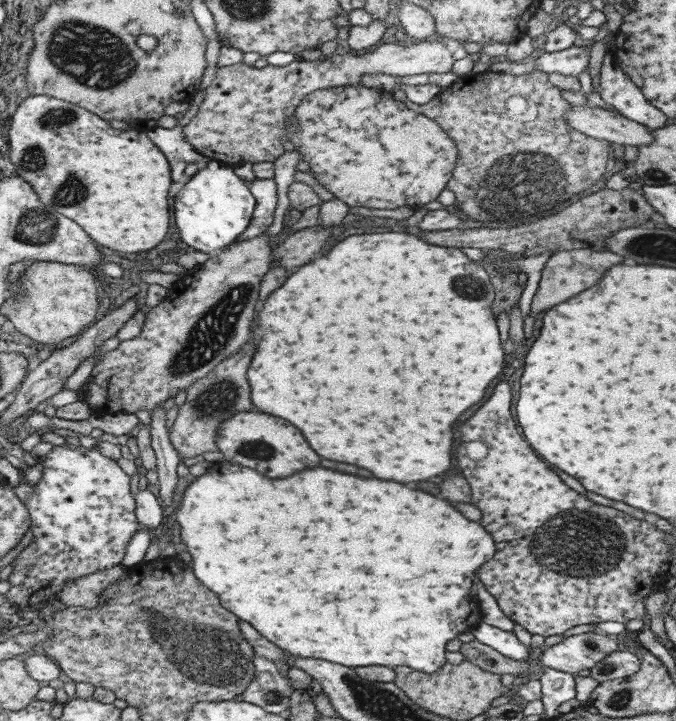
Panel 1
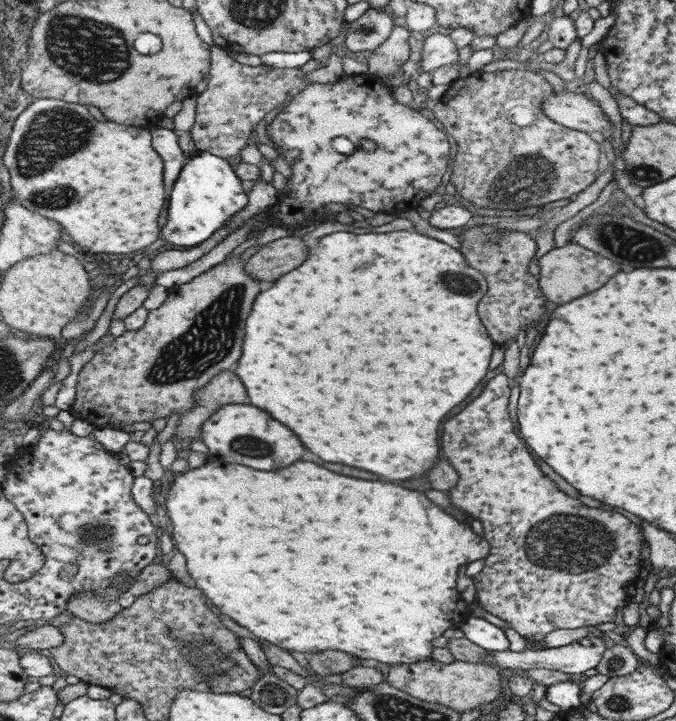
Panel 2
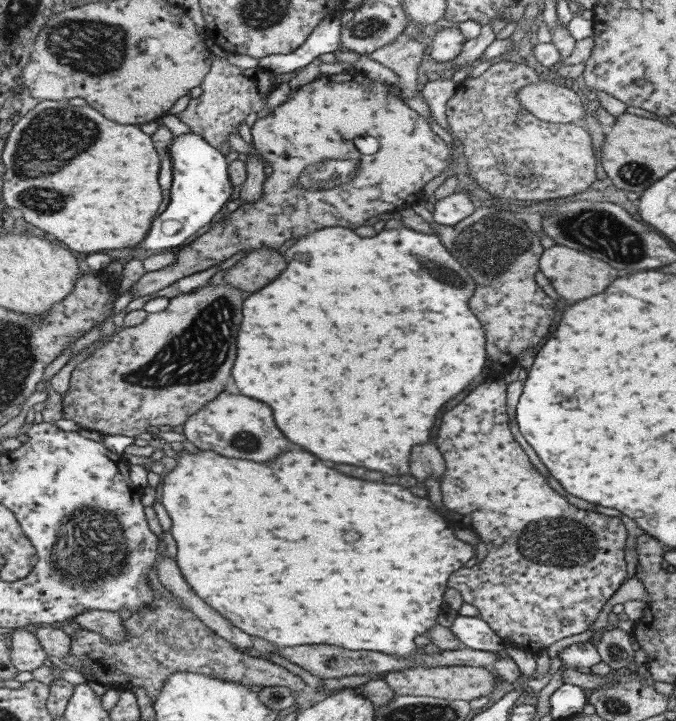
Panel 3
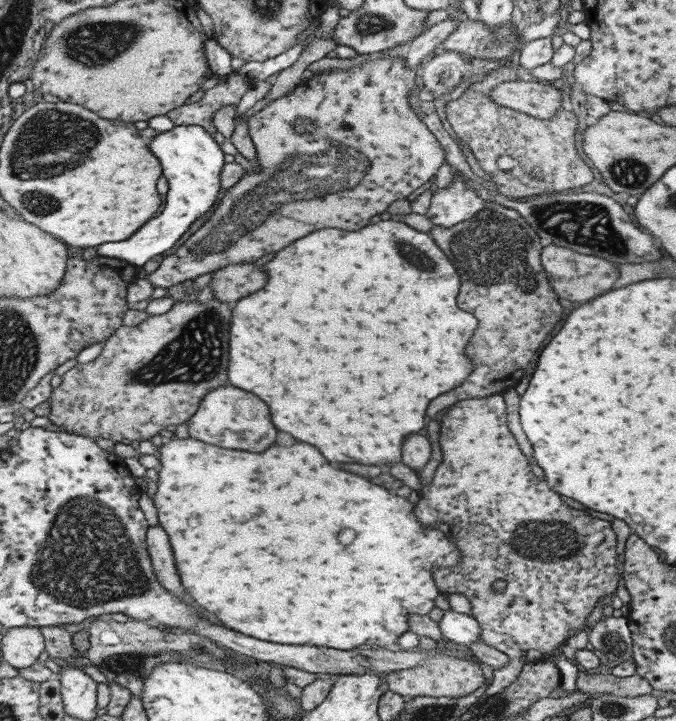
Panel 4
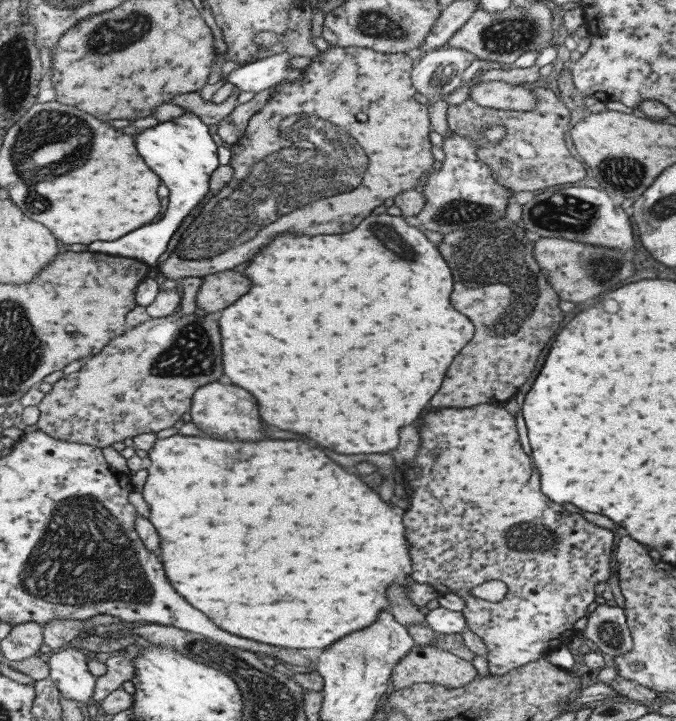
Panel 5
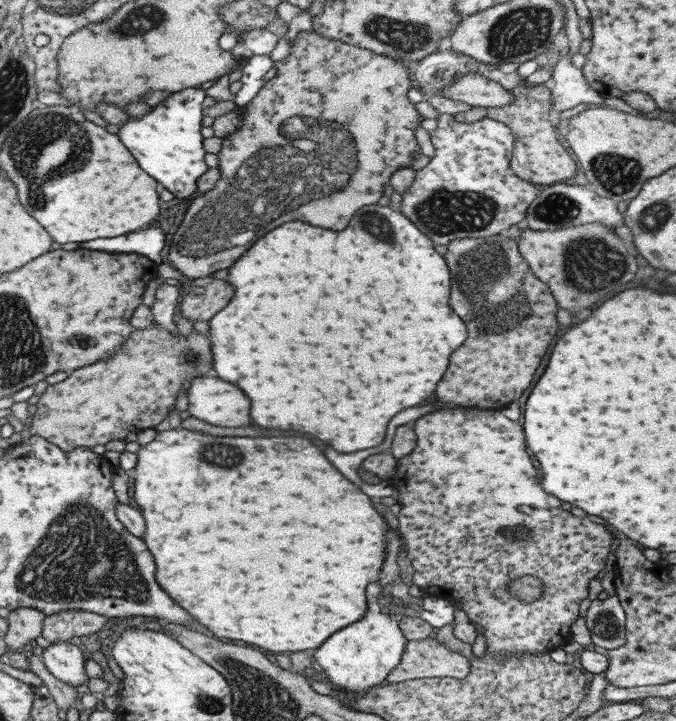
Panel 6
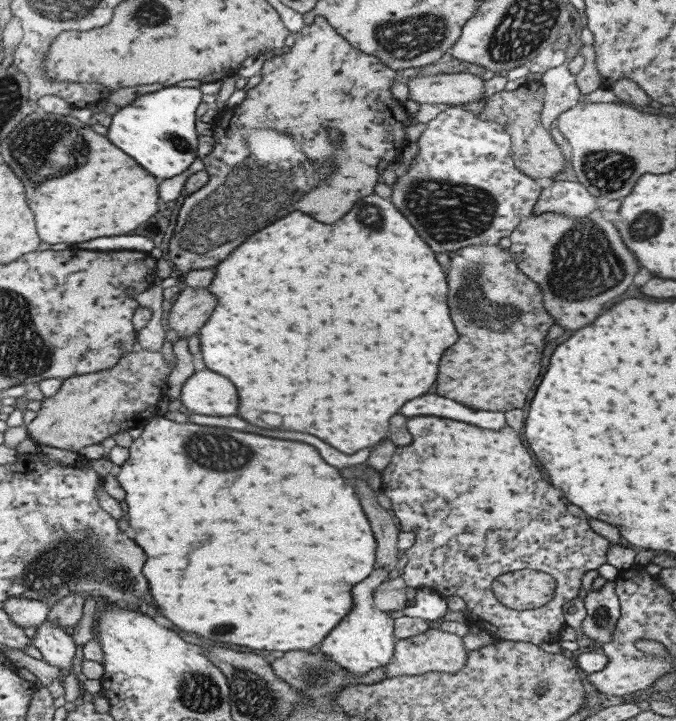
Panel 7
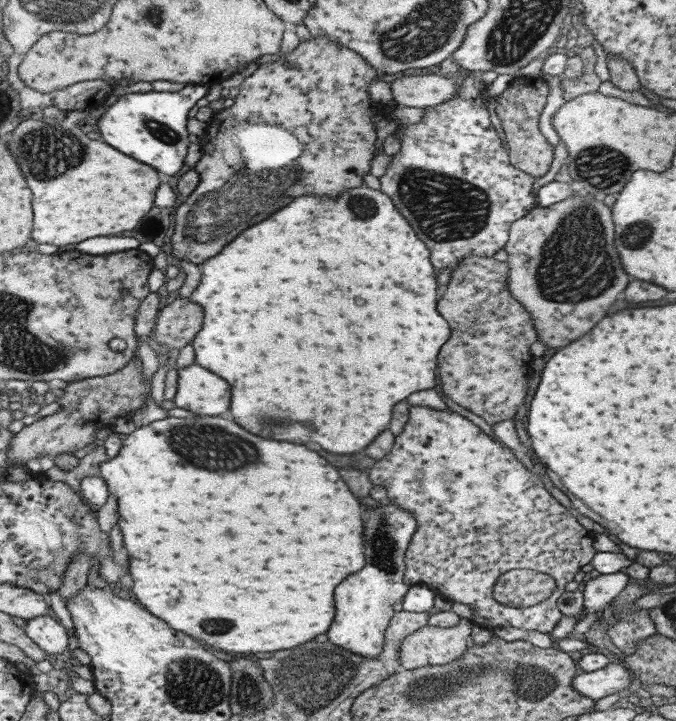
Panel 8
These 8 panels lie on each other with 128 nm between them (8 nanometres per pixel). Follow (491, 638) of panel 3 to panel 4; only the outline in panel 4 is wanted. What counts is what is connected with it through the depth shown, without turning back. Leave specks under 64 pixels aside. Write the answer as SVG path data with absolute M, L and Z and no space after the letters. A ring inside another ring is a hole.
M451 609L443 611L441 619L436 622L443 637L447 640L468 647L475 641L481 641L478 638L479 625L469 614L458 613Z

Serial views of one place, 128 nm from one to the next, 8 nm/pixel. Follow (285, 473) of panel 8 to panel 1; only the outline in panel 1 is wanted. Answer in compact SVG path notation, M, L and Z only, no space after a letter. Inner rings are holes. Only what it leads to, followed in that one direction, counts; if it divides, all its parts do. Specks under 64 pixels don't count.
M231 464L211 466L210 470L206 473L195 477L195 479L189 483L181 494L180 504L175 503L175 507L169 511L169 517L174 521L176 525L175 544L187 551L187 554L191 556L191 570L193 576L205 587L209 588L211 592L215 592L219 596L219 602L223 604L223 608L227 608L229 612L233 612L239 620L243 622L249 622L263 638L267 638L269 642L273 642L275 646L292 656L300 656L301 658L319 658L319 660L329 660L329 662L335 662L335 664L343 664L347 668L359 668L369 667L371 664L379 664L379 666L409 666L409 668L415 668L415 671L431 674L431 672L437 672L439 668L446 664L445 661L445 643L447 640L456 638L457 634L461 632L471 632L472 628L479 622L481 622L481 612L477 601L469 602L469 588L471 588L471 582L473 582L473 572L485 563L485 560L489 560L495 552L495 545L491 535L485 532L477 522L469 522L465 520L457 510L453 510L445 500L437 500L433 498L431 494L425 494L425 492L419 492L419 490L411 490L411 488L405 488L401 484L395 484L395 482L387 482L387 480L375 480L375 478L357 478L357 476L351 476L351 474L341 474L341 472L333 472L333 470L325 470L325 468L309 468L309 470L303 470L303 472L297 472L295 476L287 476L283 480L267 480L265 476L259 476L257 472L253 472L251 468L241 468L241 466L231 466L229 470L223 468L223 466L231 466Z

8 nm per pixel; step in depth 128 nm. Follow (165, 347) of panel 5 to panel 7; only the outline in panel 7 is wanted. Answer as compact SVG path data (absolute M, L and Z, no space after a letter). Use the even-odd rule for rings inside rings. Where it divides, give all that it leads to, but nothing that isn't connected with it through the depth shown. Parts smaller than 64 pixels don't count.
M136 345L131 352L124 354L113 368L62 379L55 394L42 399L36 416L26 424L26 434L29 434L34 442L76 452L89 444L99 444L104 438L115 432L123 432L123 430L126 431L127 428L135 428L135 426L141 428L158 414L157 402L161 397L166 396L166 378L174 366L174 362L175 359L172 364L166 365L160 350L153 352Z

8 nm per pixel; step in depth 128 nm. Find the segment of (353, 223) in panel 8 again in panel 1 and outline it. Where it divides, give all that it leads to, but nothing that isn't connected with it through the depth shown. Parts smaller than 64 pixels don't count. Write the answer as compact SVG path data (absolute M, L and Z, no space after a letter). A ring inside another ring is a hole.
M350 231L341 236L333 248L323 256L297 268L275 292L263 300L253 328L255 354L247 368L247 382L251 388L251 404L265 414L277 416L301 430L311 450L327 460L353 464L369 470L375 478L393 482L419 482L437 476L449 468L451 462L451 430L465 410L483 400L485 390L503 368L503 350L495 320L491 316L494 288L480 261L462 254L458 248L427 244L413 233L369 233Z

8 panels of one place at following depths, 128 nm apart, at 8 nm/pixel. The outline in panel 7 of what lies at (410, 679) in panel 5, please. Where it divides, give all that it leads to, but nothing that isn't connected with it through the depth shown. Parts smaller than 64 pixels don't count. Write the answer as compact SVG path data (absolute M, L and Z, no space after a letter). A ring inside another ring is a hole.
M429 626L421 634L395 640L391 660L385 666L384 672L387 678L393 676L419 676L419 674L425 674L425 672L455 674L464 667L466 659L467 650L463 647L460 636Z

